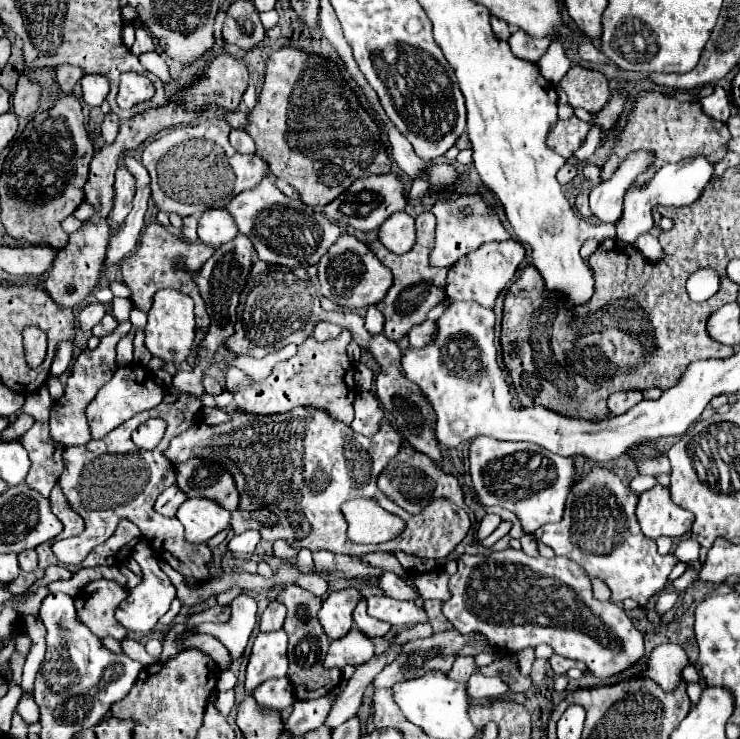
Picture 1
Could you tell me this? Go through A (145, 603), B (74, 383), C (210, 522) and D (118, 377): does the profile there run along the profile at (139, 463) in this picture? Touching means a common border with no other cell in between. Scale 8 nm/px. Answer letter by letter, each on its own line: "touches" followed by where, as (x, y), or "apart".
A: touches (151, 547)
B: touches (79, 445)
C: touches (184, 535)
D: touches (130, 417)

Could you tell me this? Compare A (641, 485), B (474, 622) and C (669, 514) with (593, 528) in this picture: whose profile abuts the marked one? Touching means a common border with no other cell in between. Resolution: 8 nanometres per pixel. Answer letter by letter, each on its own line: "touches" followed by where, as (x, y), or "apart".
A: touches (632, 489)
B: touches (575, 562)
C: touches (639, 522)

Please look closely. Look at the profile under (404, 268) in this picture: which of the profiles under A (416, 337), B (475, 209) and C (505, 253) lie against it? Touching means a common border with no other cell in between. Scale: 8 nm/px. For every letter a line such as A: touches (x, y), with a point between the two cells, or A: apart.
A: touches (416, 325)
B: touches (431, 264)
C: touches (445, 283)

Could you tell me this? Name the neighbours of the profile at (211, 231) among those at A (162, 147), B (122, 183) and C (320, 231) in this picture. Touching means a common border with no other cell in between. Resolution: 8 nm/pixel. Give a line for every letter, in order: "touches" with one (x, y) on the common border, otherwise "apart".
A: touches (211, 208)
B: apart
C: touches (234, 220)

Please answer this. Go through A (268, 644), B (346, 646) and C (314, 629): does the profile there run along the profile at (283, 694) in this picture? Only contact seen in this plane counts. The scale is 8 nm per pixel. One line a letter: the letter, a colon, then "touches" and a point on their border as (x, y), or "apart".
A: touches (267, 680)
B: apart
C: touches (292, 687)

